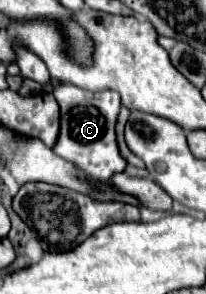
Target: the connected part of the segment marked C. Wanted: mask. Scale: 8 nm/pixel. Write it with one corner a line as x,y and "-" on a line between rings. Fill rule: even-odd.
56,84
52,94
60,106
60,134
54,144
54,152
58,156
62,156
68,162
74,162
90,178
106,180
106,182
112,178
112,174
122,172
126,168
126,162
130,166
144,168
144,162
138,156
134,156
124,142
124,126
130,114
120,112
120,96
114,90
104,90
104,92
94,94
74,84
-
114,126
116,126
116,134
114,134
-
116,136
118,136
118,146
116,146

